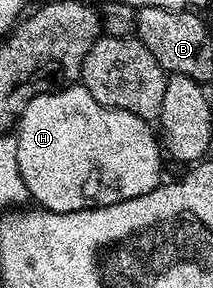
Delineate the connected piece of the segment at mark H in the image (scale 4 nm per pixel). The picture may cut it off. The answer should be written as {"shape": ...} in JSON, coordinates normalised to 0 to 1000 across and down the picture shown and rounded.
{"shape":[[[380,292],[169,330],[75,427],[75,549],[136,684],[192,726],[296,743],[714,667],[770,618],[770,521],[704,438],[634,396],[474,368]]]}

